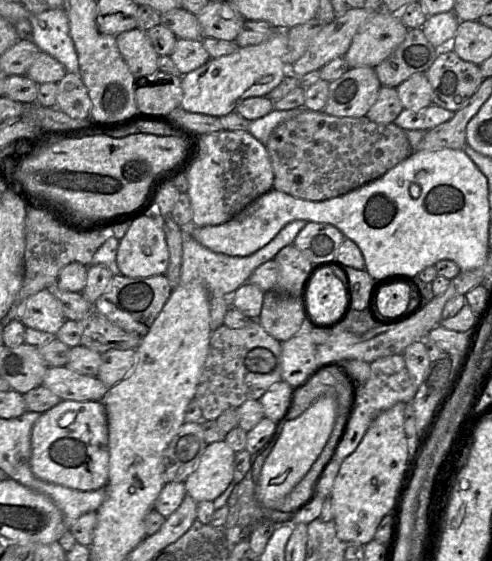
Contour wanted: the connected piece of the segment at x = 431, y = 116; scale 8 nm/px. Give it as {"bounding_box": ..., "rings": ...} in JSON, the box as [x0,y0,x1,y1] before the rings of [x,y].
{"bounding_box":[393,104,455,131],"rings":[[[431,104],[419,111],[411,111],[404,108],[393,123],[405,131],[429,131],[451,120],[454,115],[455,112]]]}

